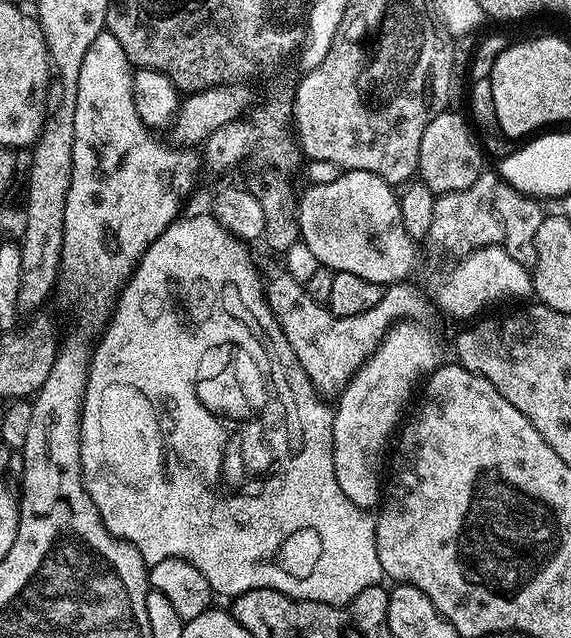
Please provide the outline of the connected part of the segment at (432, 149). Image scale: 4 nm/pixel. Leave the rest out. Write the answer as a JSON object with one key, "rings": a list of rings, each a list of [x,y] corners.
{"rings":[[[445,111],[437,117],[429,117],[426,131],[422,131],[422,147],[418,147],[419,180],[437,195],[470,187],[470,183],[474,183],[474,179],[478,179],[478,175],[486,169],[486,154],[474,136],[469,118],[452,112]]]}

